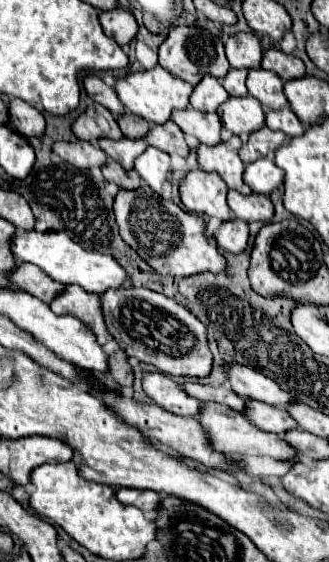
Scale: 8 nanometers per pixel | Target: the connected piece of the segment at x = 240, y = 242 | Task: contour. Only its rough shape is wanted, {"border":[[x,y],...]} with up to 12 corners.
{"border":[[231,218],[213,232],[227,252],[243,252],[249,240],[247,222]]}

